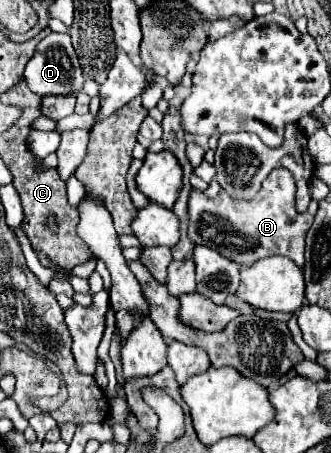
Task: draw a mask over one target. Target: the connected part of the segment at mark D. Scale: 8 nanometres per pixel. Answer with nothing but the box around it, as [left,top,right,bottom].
[25,32,83,96]

